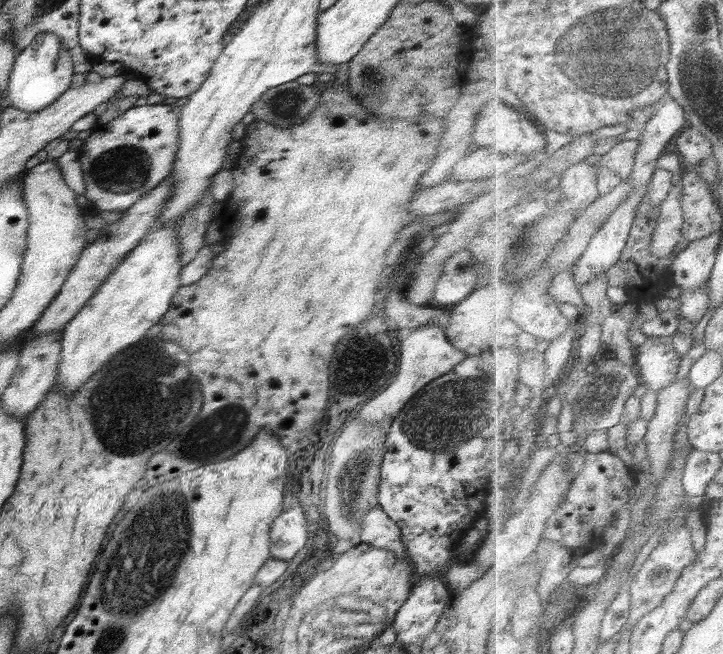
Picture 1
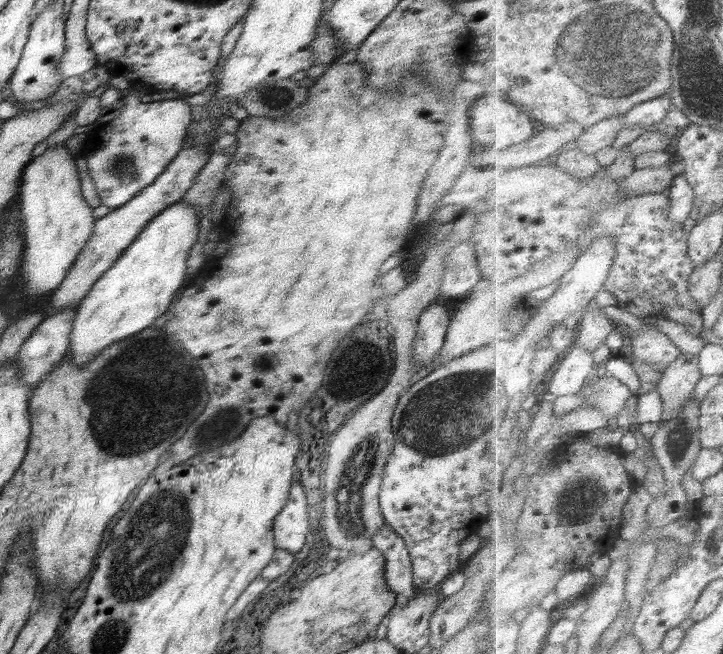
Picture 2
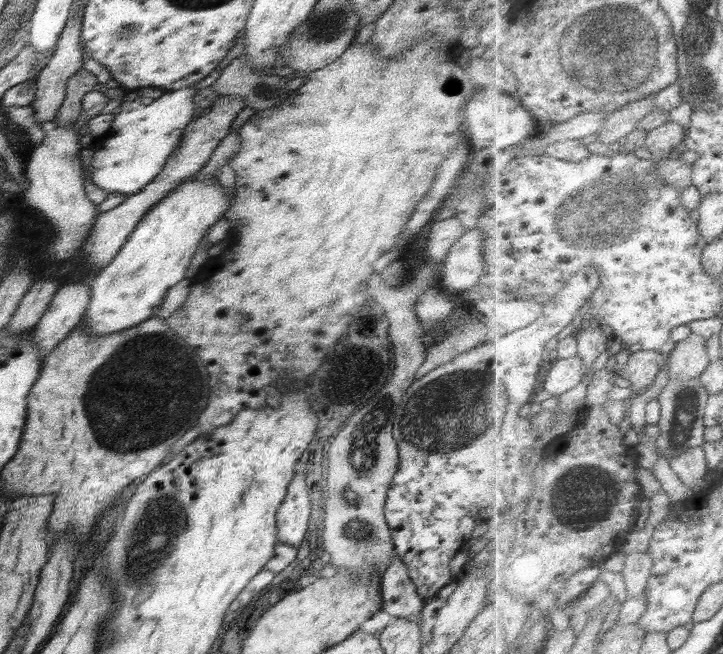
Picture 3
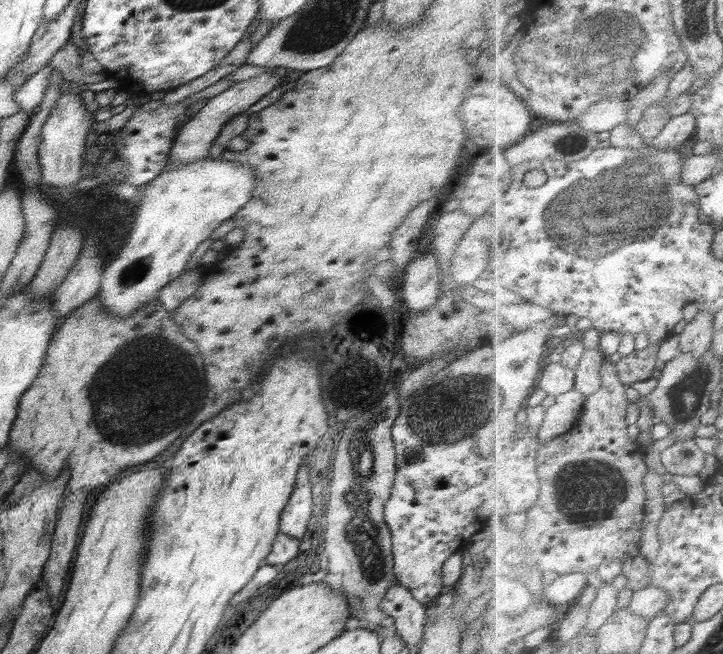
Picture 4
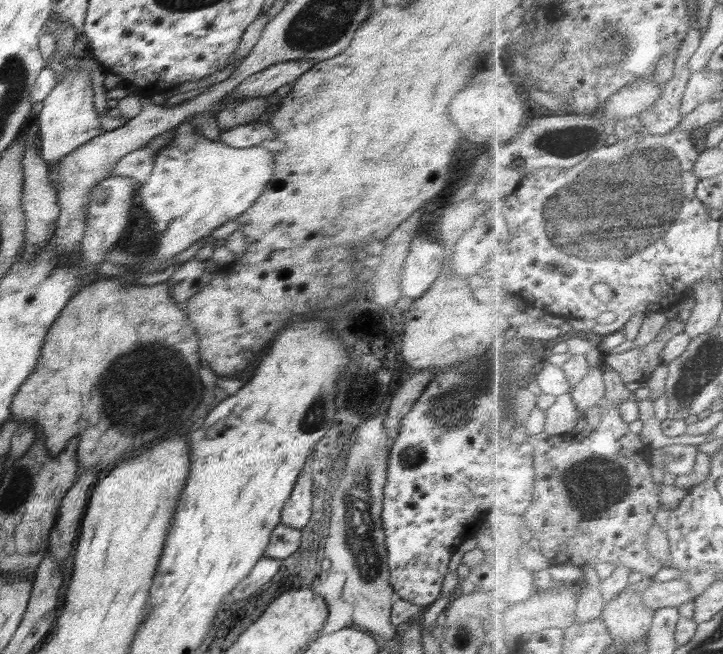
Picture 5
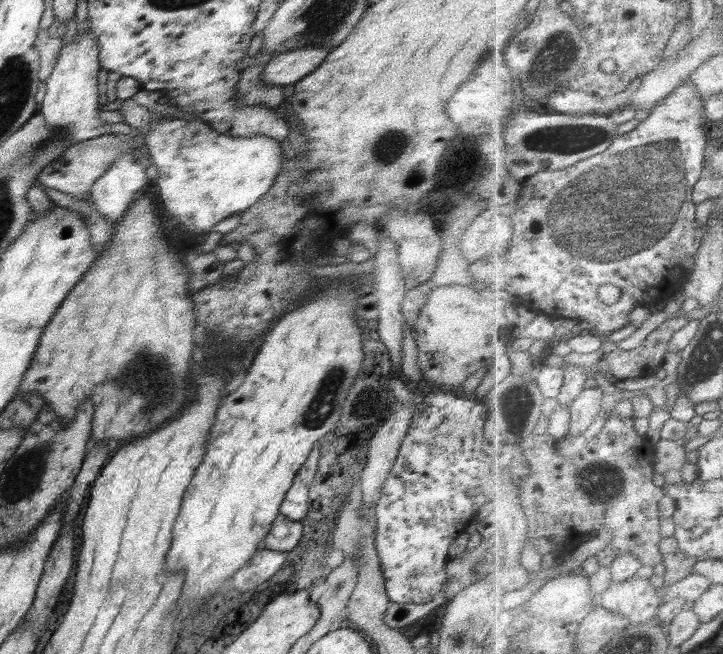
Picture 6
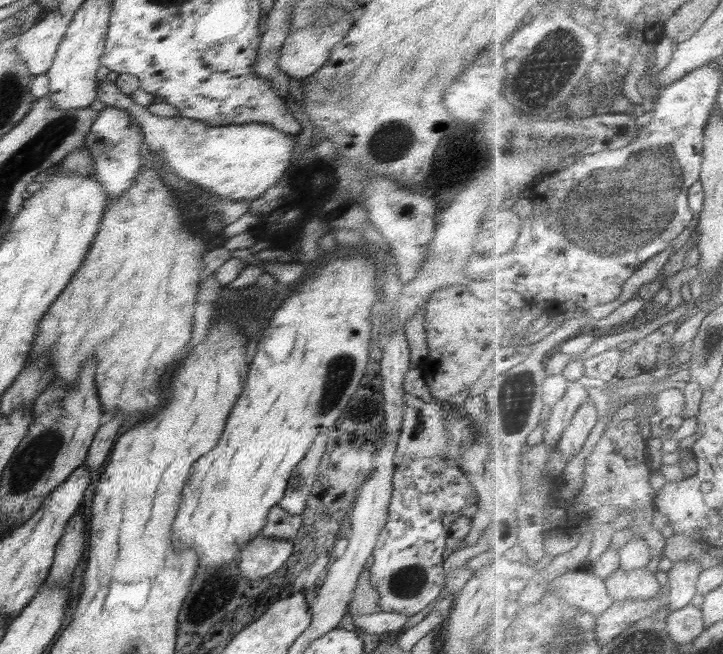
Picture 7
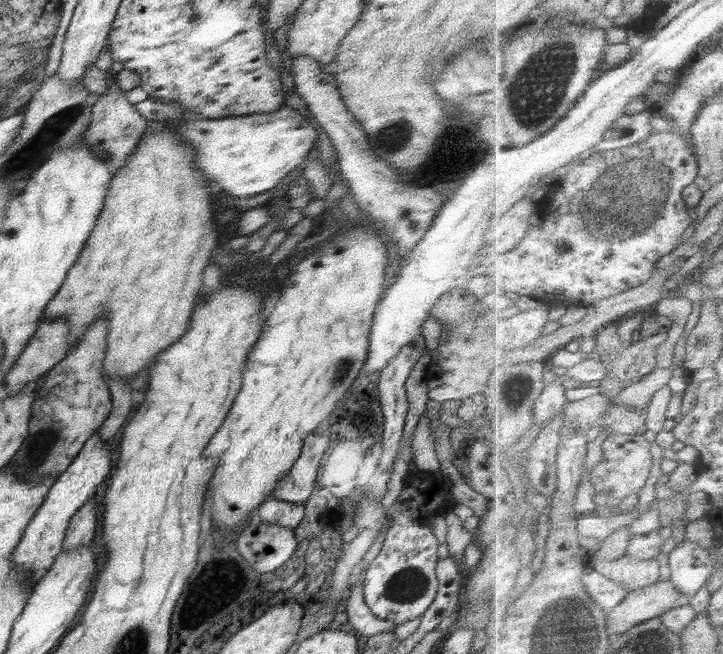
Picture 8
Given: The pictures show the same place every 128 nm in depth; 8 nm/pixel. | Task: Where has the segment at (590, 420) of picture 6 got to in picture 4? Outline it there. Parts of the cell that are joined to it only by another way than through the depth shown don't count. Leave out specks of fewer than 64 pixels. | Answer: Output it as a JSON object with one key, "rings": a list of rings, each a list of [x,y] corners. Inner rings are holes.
{"rings":[[[600,345],[587,349],[580,367],[577,371],[576,390],[580,390],[586,398],[592,397],[602,387],[602,371],[608,355],[601,349]]]}

